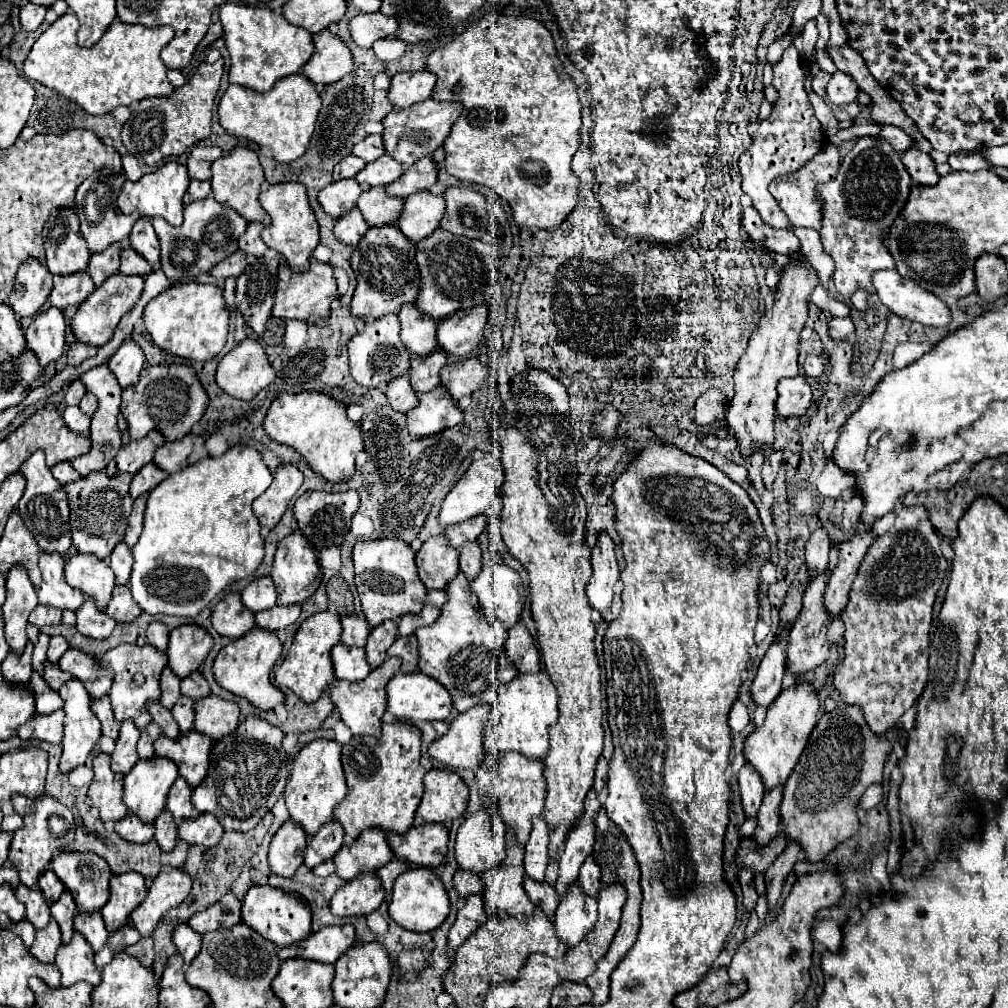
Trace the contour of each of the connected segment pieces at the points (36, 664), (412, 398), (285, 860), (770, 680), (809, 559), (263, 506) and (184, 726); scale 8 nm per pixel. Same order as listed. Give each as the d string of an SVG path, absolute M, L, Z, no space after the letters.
M39 633L39 641L35 645L35 651L33 651L33 671L41 673L43 671L43 663L45 663L45 653L47 653L47 647L49 647L49 637Z
M403 375L399 379L391 379L389 385L387 385L387 401L389 405L395 409L395 411L401 411L401 413L407 413L411 411L413 407L417 407L419 399L417 399L417 393L413 391L411 383L409 383L409 377Z
M287 821L273 835L269 845L269 867L279 877L293 877L297 867L303 865L303 851L307 847L305 831L301 825Z
M785 631L765 653L757 675L751 685L751 699L759 707L769 707L781 693L781 681L785 677L785 649L789 631Z
M825 529L813 531L811 539L805 545L805 565L809 571L809 581L821 575L827 569L829 563L829 535Z
M279 465L271 487L253 501L253 513L261 527L273 529L281 521L289 501L293 499L301 483L303 473L295 465Z
M181 695L181 699L177 701L177 705L171 709L173 719L177 721L181 733L187 733L193 729L193 721L195 721L195 709L193 709L195 701L187 699L185 695Z

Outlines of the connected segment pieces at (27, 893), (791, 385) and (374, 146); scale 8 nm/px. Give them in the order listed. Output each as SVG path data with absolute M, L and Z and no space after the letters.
M19 885L15 889L15 897L25 905L27 909L27 921L33 923L35 929L45 929L49 919L51 919L51 913L49 913L49 905L45 903L43 895L39 889L29 889L25 885Z
M803 377L781 379L777 393L779 397L775 401L775 409L783 419L803 417L807 413L807 407L811 403L811 387Z
M367 135L363 141L359 141L353 147L353 155L365 159L365 163L371 163L371 161L379 159L381 155L385 155L385 147L383 147L381 135Z

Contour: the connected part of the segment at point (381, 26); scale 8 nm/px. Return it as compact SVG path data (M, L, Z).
M359 13L349 21L351 39L363 49L369 49L377 39L393 37L397 27L397 19L391 19L383 13Z

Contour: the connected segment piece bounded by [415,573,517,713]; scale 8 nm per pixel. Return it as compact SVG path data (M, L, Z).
M457 573L447 585L447 595L449 601L443 605L441 617L433 625L415 631L419 639L419 671L433 677L449 691L457 713L465 713L481 703L495 705L499 685L517 677L517 669L505 655L507 629L497 621L481 621L483 611L463 573Z

